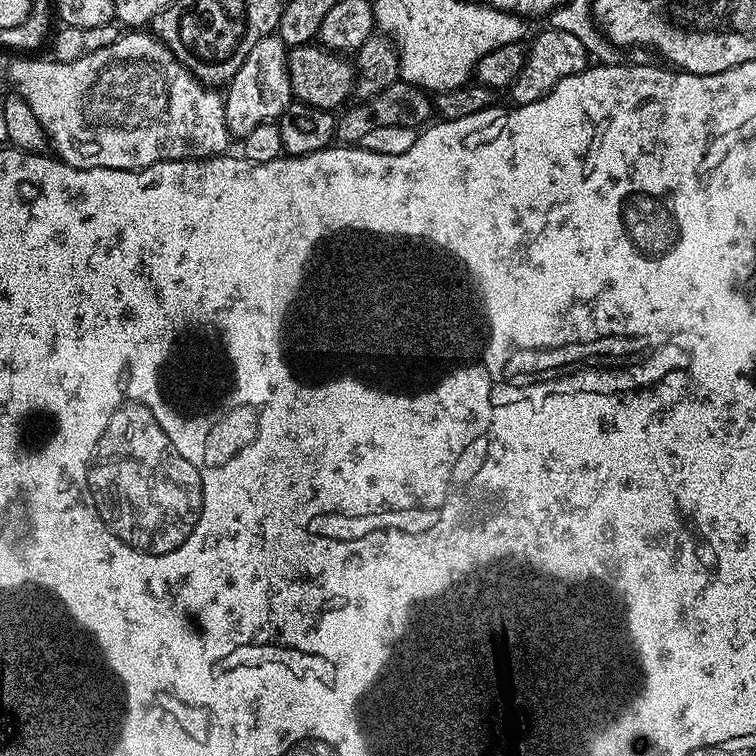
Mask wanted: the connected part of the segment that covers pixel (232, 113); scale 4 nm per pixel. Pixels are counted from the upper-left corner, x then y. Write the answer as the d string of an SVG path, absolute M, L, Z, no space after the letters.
M279 35L263 36L254 45L254 50L246 54L246 62L242 62L238 74L228 81L223 98L226 126L233 137L242 138L250 134L254 126L279 121L294 100L288 77L288 48L280 41Z

